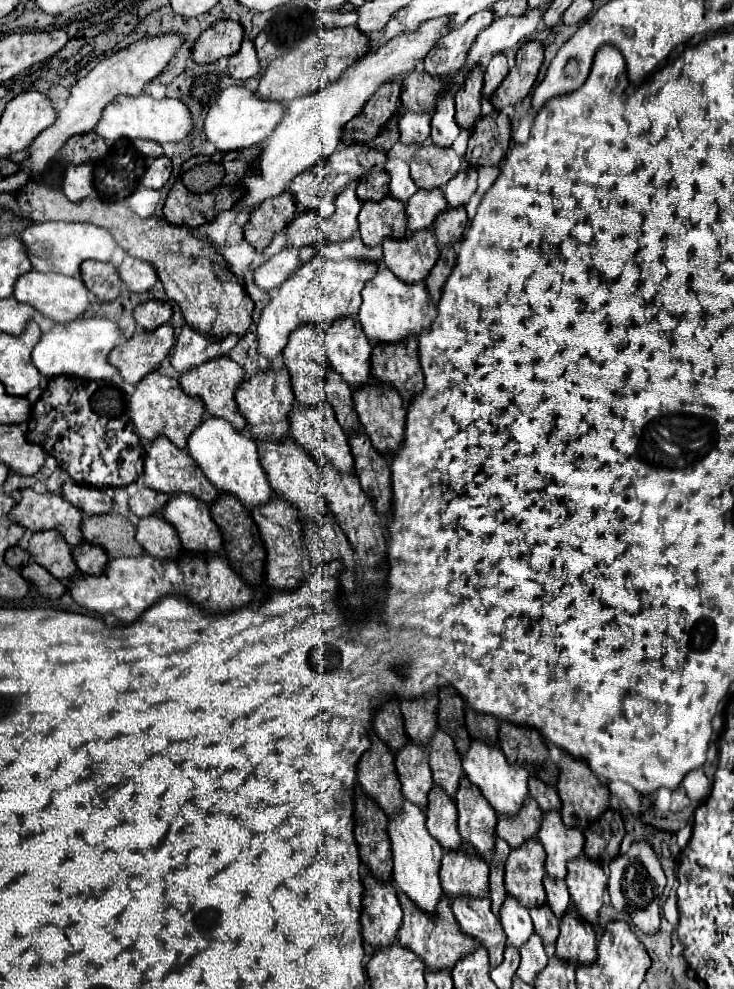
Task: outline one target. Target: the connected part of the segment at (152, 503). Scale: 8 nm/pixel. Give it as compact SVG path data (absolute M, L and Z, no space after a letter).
M142 488L136 496L130 498L130 512L136 514L138 518L146 518L152 514L160 514L162 508L168 504L168 494L154 492L150 488Z

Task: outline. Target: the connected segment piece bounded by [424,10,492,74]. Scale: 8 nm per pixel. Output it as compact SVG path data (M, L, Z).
M492 10L478 12L476 16L470 16L464 26L454 28L432 48L424 60L424 66L428 72L436 74L448 74L456 72L460 64L464 64L464 52L472 46L472 40L476 38L478 32L488 28L492 24Z

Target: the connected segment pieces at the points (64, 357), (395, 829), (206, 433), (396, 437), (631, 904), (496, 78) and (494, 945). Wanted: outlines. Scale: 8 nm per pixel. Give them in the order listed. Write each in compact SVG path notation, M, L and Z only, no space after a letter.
M80 318L66 326L54 324L48 334L42 334L40 342L32 352L32 360L40 374L48 378L66 374L86 380L110 380L114 374L118 374L118 368L108 362L108 354L122 340L124 336L116 322L106 318Z
M408 800L402 802L400 810L396 816L388 818L388 838L390 838L390 848L392 848L392 880L396 888L412 898L412 902L426 910L434 912L440 896L444 894L440 888L438 880L438 870L440 870L440 856L442 846L428 834L426 824L424 824L424 812Z
M222 418L204 420L188 438L188 454L200 466L202 474L222 492L240 500L248 510L266 504L272 498L272 488L258 460L258 444L242 434L236 434L232 424Z
M366 386L354 390L354 406L360 416L362 428L368 434L372 446L382 456L394 456L404 442L404 424L406 424L406 408L402 398L392 386Z
M644 840L632 842L628 852L618 854L616 858L610 860L608 868L610 868L608 894L610 894L610 904L616 910L616 914L626 918L640 932L646 932L646 934L658 932L660 900L662 900L662 890L666 886L666 876L664 876L658 856L654 854L652 844Z
M496 54L486 72L484 72L484 88L482 88L482 112L490 112L488 108L488 96L492 96L494 88L500 86L500 82L506 78L508 74L508 58L504 54Z
M458 896L452 902L452 910L464 934L472 936L478 944L482 944L490 954L490 964L496 966L502 960L506 936L500 920L490 910L488 898L474 896Z

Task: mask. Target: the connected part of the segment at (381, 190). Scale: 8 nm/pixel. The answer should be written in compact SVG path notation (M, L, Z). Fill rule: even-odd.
M384 170L366 174L358 182L356 194L362 202L380 202L384 196L388 196L388 174Z

